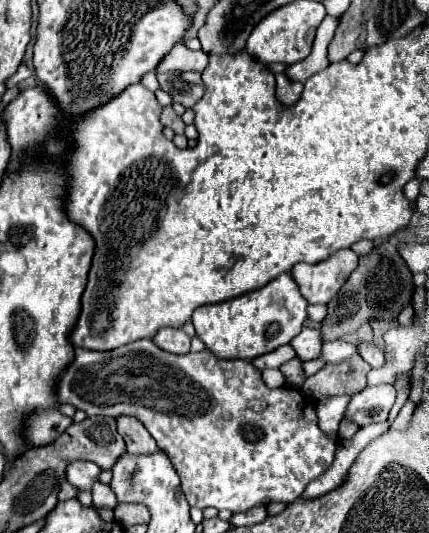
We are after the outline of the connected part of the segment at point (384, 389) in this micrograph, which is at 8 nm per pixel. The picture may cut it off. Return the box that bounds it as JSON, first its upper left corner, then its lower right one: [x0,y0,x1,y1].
[344,379,412,427]

